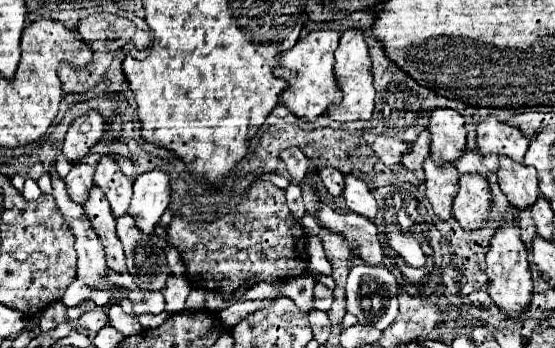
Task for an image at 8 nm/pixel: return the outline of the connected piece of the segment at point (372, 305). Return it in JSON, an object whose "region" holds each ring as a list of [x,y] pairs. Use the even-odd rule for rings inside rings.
{"region":[[[369,264],[353,266],[345,284],[345,304],[347,304],[347,312],[357,316],[361,324],[369,324],[379,330],[385,330],[397,316],[395,276],[385,266],[369,266]]]}

